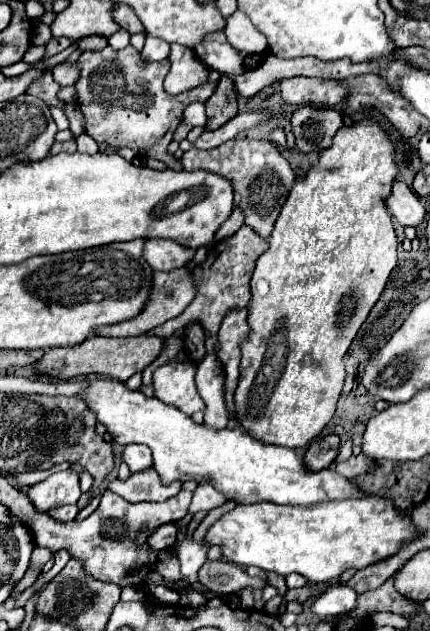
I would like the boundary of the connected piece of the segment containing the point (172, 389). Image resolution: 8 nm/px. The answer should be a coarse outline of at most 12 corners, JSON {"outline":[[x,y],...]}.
{"outline":[[177,357],[153,373],[155,397],[185,415],[205,411],[197,367]]}

